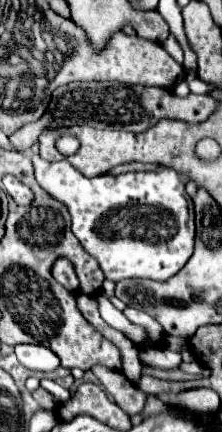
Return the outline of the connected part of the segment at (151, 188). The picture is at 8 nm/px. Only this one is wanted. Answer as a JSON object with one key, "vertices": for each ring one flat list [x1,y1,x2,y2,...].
{"vertices":[[38,153,30,155,36,179,54,199,60,199,72,215,72,231,82,247,100,263,106,279,122,281,128,277,148,277,166,281,180,271,192,257,195,246,195,214,192,200,186,195,186,183,168,167,158,171,130,171,122,175,84,177,70,163,50,163]]}

